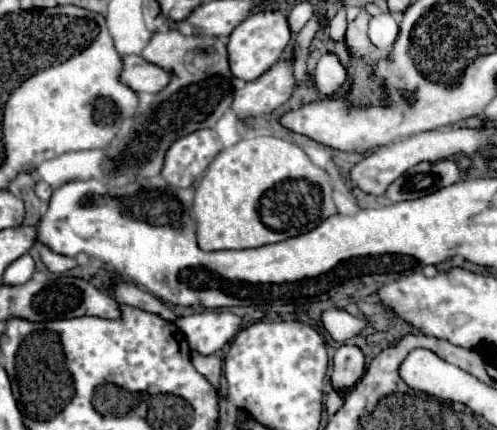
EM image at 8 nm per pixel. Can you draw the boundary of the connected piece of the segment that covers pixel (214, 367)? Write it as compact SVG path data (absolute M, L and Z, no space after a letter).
M192 352L191 361L195 369L221 393L221 357L219 355L203 356L197 352Z

